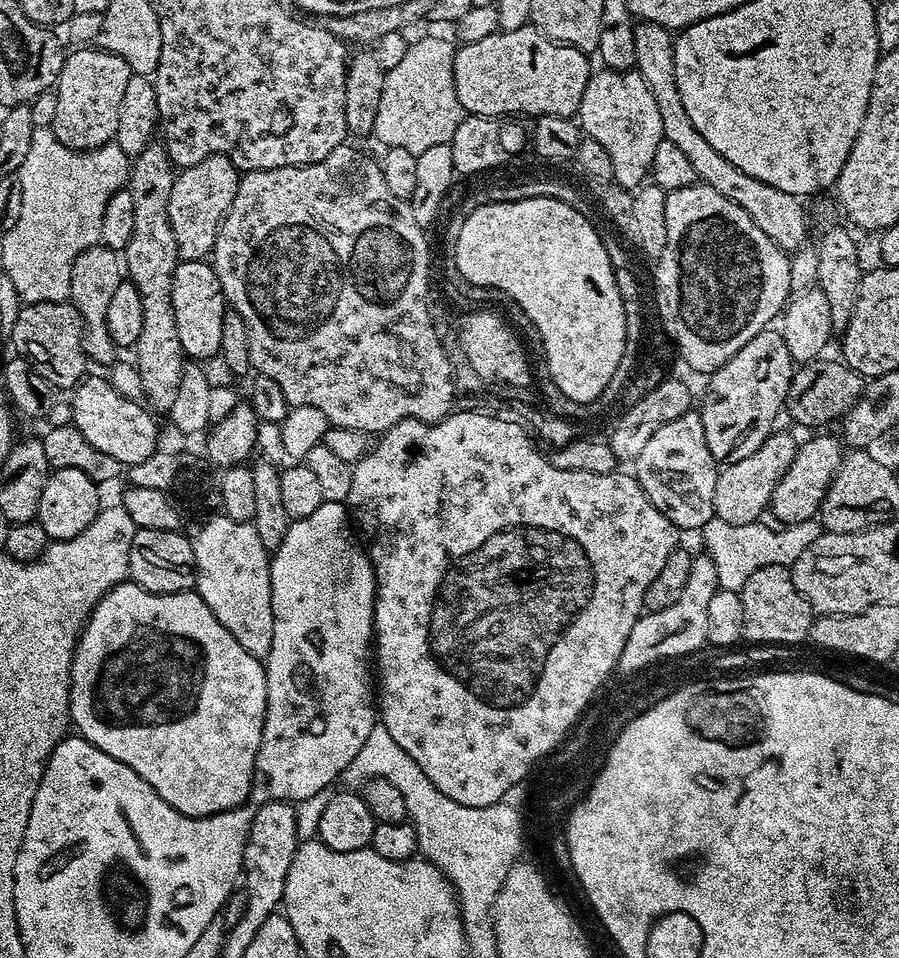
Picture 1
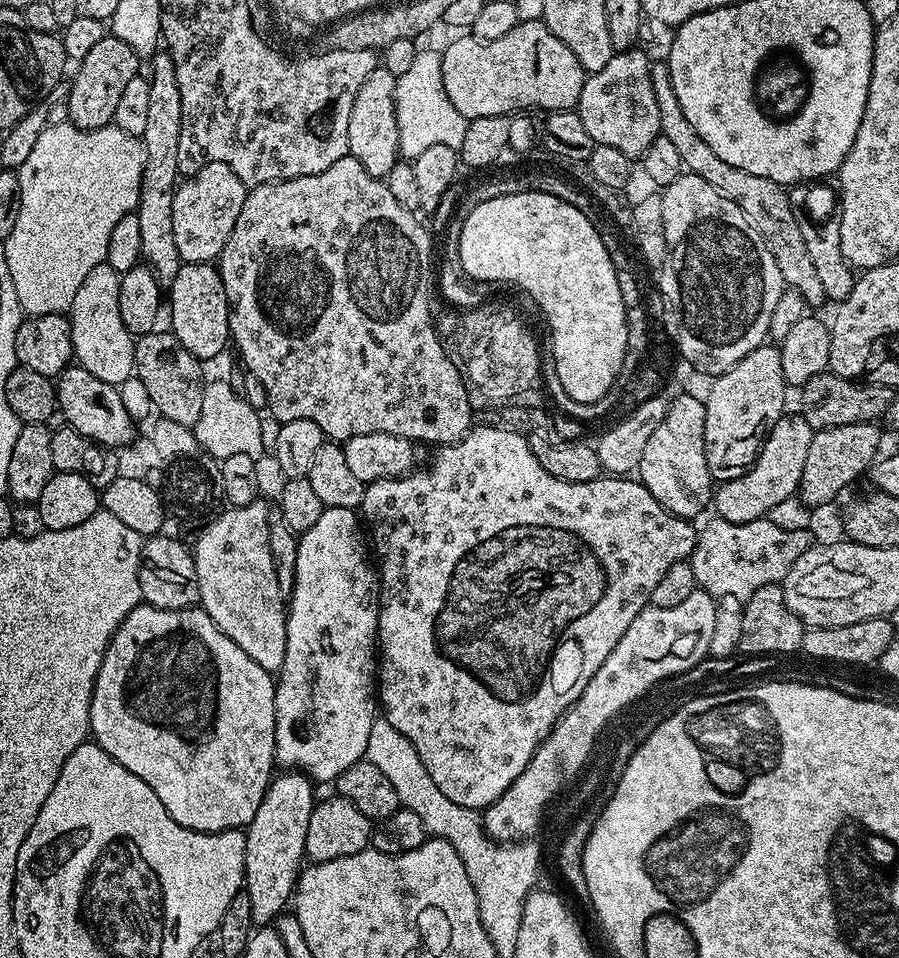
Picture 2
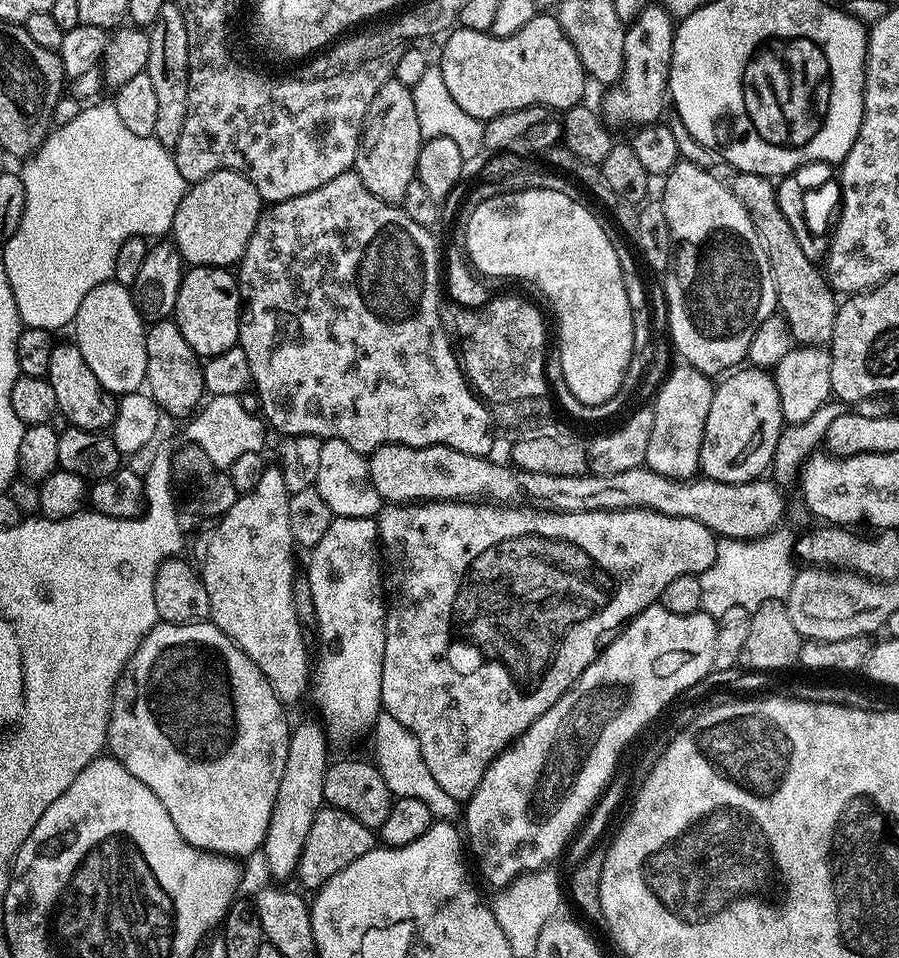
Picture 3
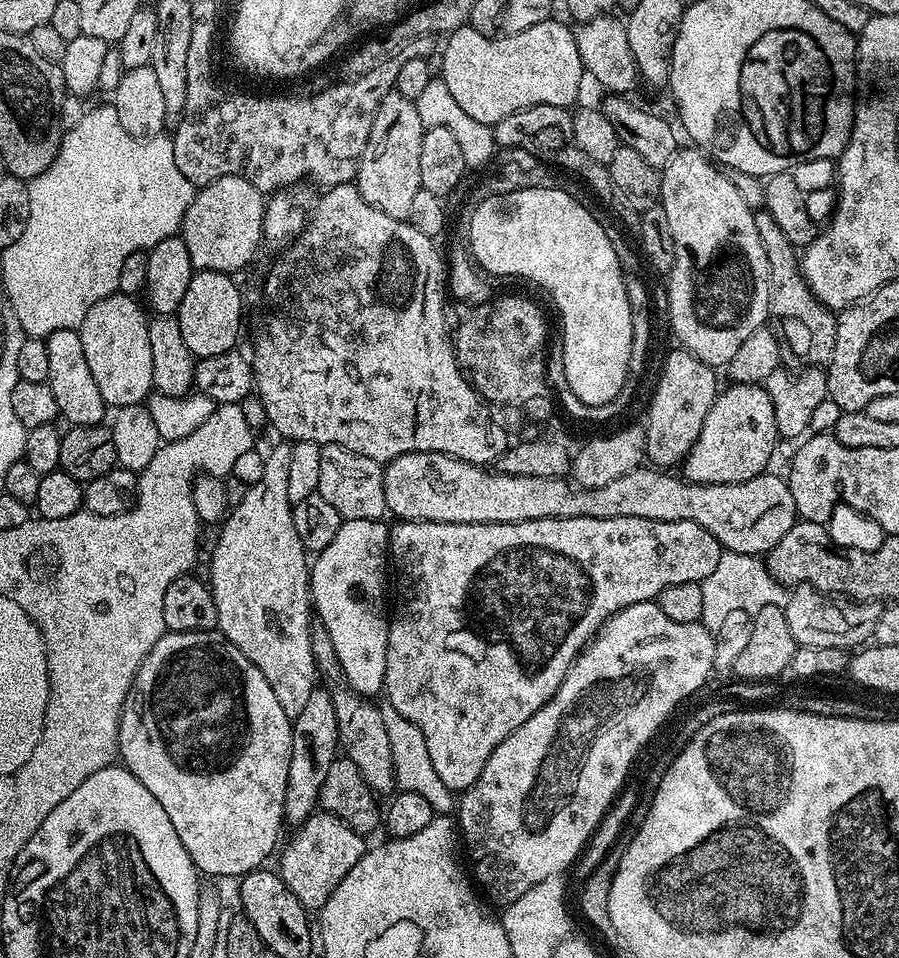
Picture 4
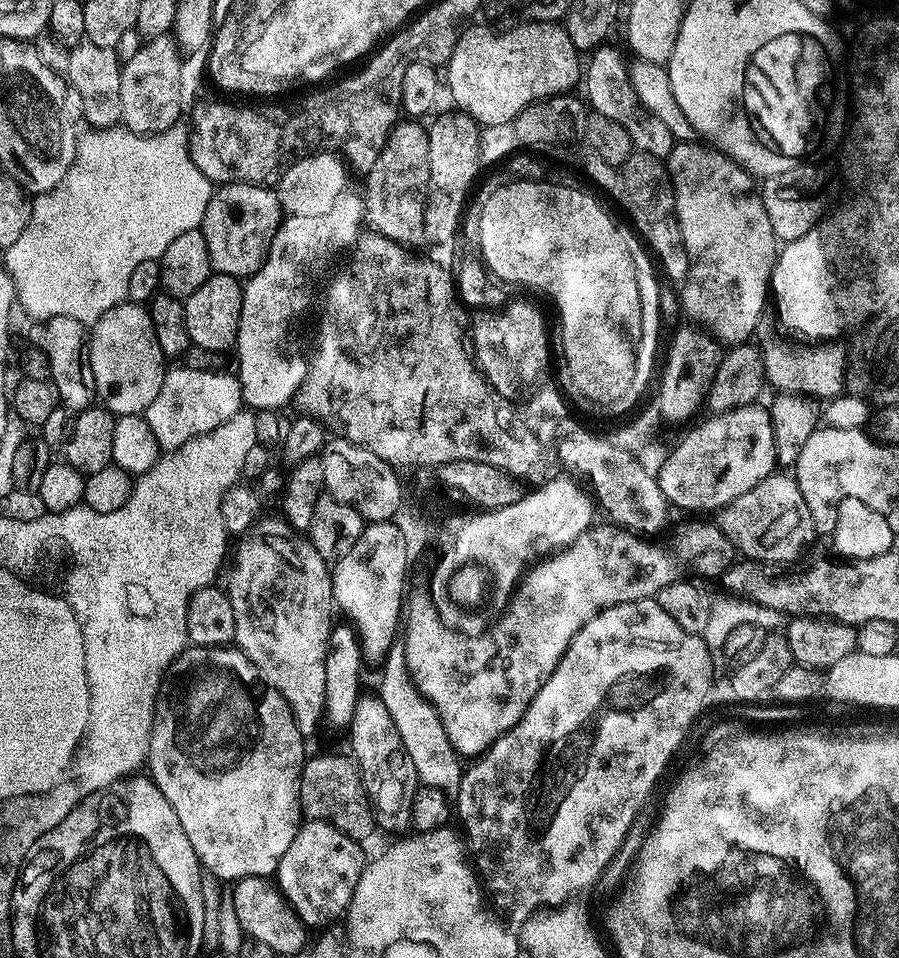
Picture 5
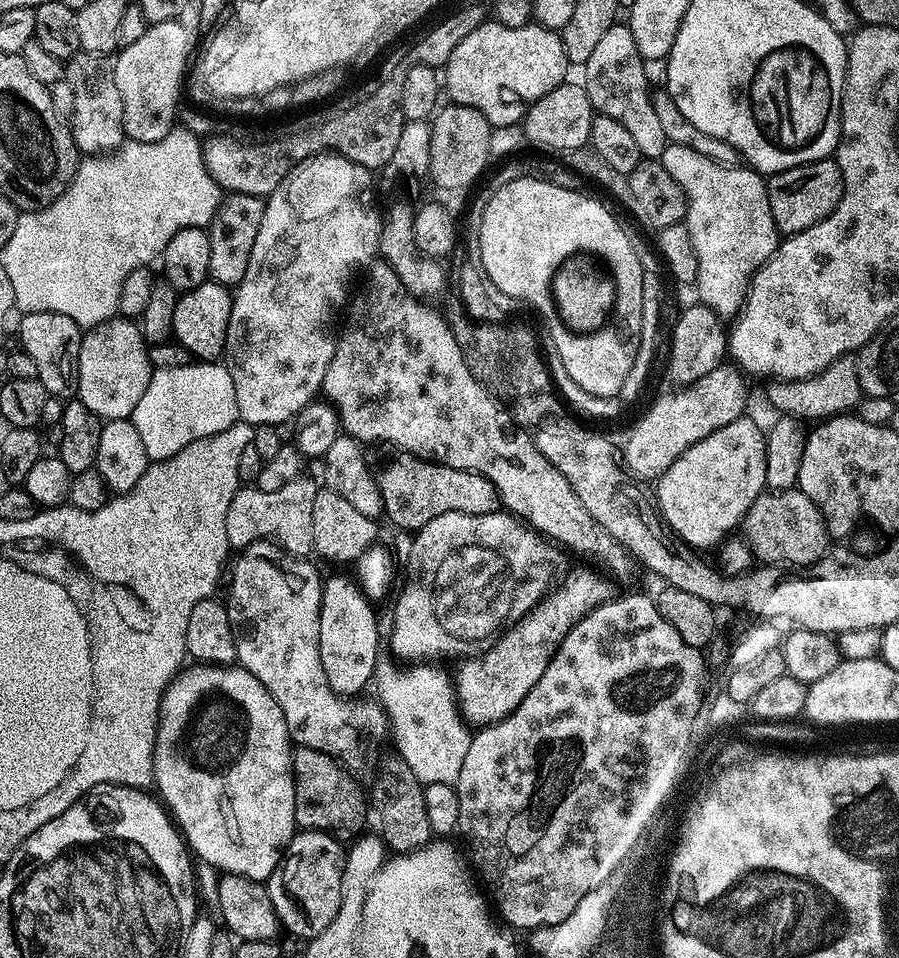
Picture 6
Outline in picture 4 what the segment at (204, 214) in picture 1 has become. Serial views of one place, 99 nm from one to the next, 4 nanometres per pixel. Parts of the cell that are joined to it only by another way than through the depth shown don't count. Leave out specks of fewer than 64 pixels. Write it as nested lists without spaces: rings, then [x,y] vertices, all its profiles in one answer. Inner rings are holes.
[[[223,176],[203,185],[193,195],[179,231],[186,242],[186,250],[190,250],[193,269],[236,274],[239,268],[246,267],[255,258],[260,240],[265,239],[265,215],[265,193],[246,182],[246,178]]]

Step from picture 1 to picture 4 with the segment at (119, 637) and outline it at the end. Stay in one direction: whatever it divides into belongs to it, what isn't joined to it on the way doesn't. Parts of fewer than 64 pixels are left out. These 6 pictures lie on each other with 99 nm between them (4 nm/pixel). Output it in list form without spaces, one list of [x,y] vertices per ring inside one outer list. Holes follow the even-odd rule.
[[[165,631],[164,636],[158,638],[154,650],[146,654],[128,691],[128,697],[120,715],[118,742],[120,743],[118,756],[123,767],[132,772],[134,778],[138,778],[138,782],[142,782],[142,786],[146,786],[146,790],[150,790],[150,794],[158,798],[158,802],[162,802],[162,810],[170,814],[170,822],[174,822],[174,830],[178,830],[178,838],[182,838],[182,846],[186,846],[190,858],[205,877],[236,876],[235,878],[243,878],[249,872],[254,872],[261,867],[265,863],[264,859],[272,851],[273,853],[277,851],[281,843],[280,831],[286,828],[284,807],[286,806],[286,786],[290,778],[292,721],[289,720],[286,710],[282,710],[274,690],[270,690],[270,682],[266,682],[262,670],[258,670],[258,666],[254,666],[254,662],[250,662],[250,658],[246,658],[246,654],[242,654],[242,650],[238,650],[238,646],[230,643],[225,636],[220,635],[219,631]]]

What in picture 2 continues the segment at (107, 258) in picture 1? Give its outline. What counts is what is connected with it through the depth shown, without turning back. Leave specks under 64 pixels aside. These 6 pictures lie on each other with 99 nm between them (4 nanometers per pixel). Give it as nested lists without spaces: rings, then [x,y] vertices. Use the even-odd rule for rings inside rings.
[[[107,262],[99,264],[78,286],[78,294],[74,294],[74,302],[70,309],[72,326],[72,354],[79,367],[90,370],[94,378],[102,378],[102,382],[113,386],[124,386],[128,379],[133,379],[136,370],[136,340],[126,330],[122,322],[122,310],[118,310],[118,290],[121,273],[114,271]]]

